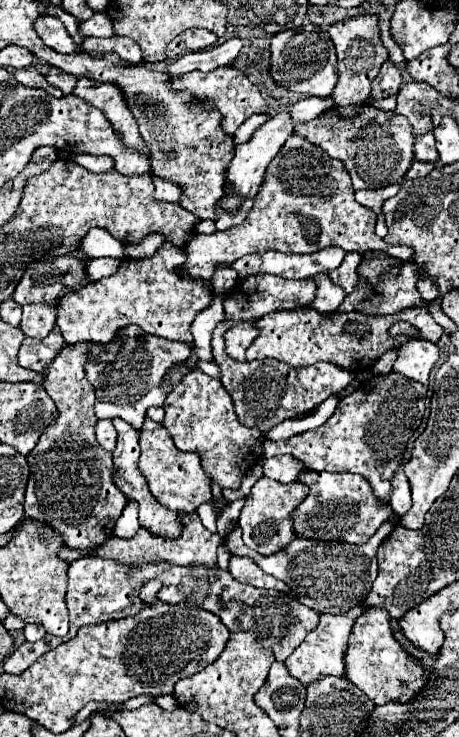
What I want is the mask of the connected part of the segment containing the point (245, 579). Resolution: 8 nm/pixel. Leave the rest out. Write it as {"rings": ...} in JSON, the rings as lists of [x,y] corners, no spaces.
{"rings":[[[230,557],[230,573],[234,575],[236,581],[240,583],[248,583],[248,585],[254,585],[254,587],[268,587],[268,589],[278,589],[278,591],[284,591],[288,593],[288,587],[276,579],[276,577],[270,577],[266,575],[252,559],[248,557]]]}

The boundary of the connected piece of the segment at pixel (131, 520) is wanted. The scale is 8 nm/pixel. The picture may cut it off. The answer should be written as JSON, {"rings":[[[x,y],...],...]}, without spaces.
{"rings":[[[128,501],[122,515],[118,517],[116,521],[116,527],[114,527],[114,535],[116,537],[124,537],[124,539],[130,539],[132,535],[136,535],[138,531],[138,505],[134,505],[134,501]]]}

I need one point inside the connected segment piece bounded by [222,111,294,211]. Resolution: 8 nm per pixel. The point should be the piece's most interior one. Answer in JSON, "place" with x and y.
{"place":[247,168]}

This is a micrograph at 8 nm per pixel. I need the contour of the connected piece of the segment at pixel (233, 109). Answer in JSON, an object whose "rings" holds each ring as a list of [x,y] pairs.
{"rings":[[[218,67],[210,73],[202,71],[190,71],[182,77],[172,77],[170,87],[174,91],[188,91],[192,95],[190,107],[194,105],[210,105],[222,113],[222,131],[228,135],[234,135],[234,131],[240,127],[242,121],[246,121],[254,113],[268,113],[268,105],[258,91],[258,87],[236,67]]]}

